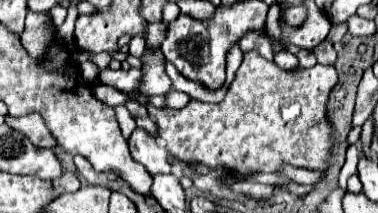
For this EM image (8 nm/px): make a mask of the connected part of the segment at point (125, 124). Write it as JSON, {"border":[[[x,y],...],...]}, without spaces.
{"border":[[[120,104],[120,106],[114,106],[114,110],[116,110],[116,120],[120,122],[122,134],[128,138],[128,136],[130,136],[130,132],[132,132],[132,128],[136,128],[136,122],[134,122],[132,114],[128,112],[128,108],[126,108],[124,104]]]}

